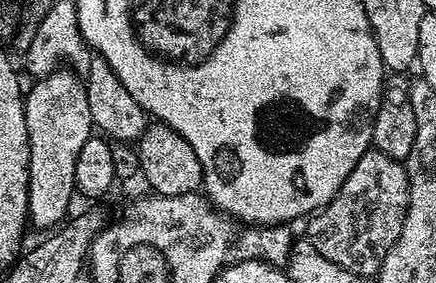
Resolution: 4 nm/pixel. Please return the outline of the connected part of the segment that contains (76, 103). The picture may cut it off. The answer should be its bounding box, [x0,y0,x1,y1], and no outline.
[25,67,93,231]

